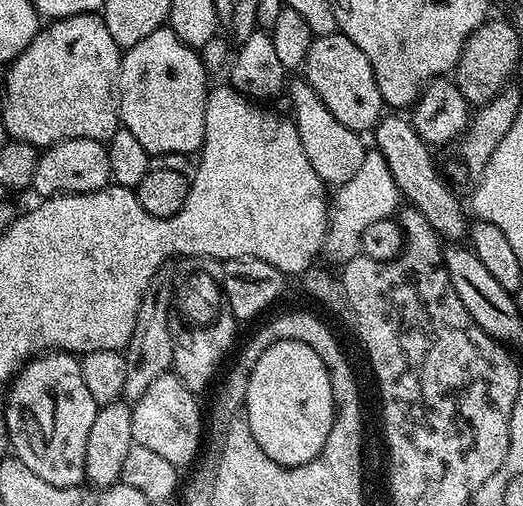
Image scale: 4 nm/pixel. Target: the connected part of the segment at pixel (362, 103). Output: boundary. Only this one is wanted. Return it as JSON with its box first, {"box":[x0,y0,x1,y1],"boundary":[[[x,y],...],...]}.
{"box":[302,31,386,134],"boundary":[[[339,31],[313,39],[302,72],[326,110],[330,110],[342,126],[361,134],[371,133],[385,115],[386,105],[378,90],[370,58],[366,58],[366,54]]]}

